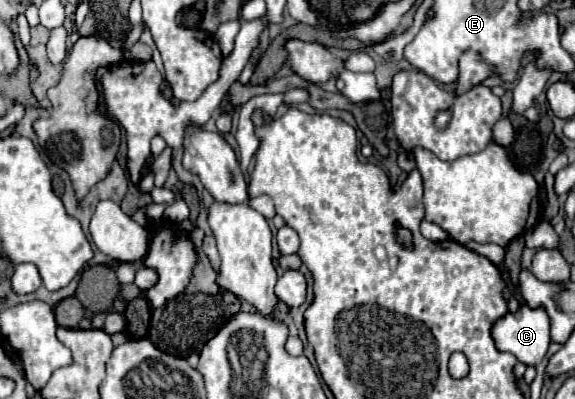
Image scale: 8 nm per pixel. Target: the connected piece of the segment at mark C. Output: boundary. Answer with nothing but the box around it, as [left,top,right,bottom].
[491,303,551,365]

